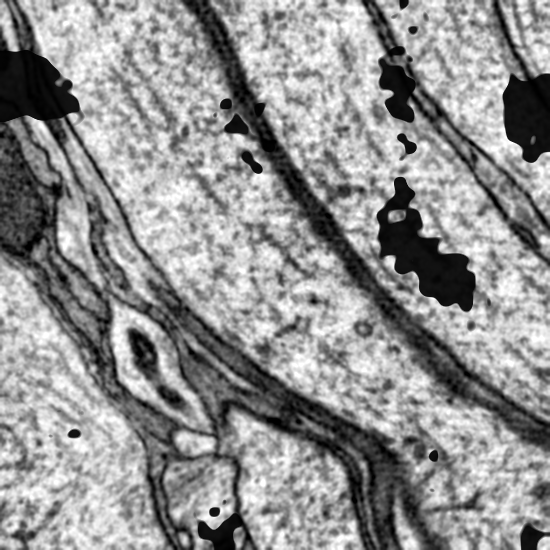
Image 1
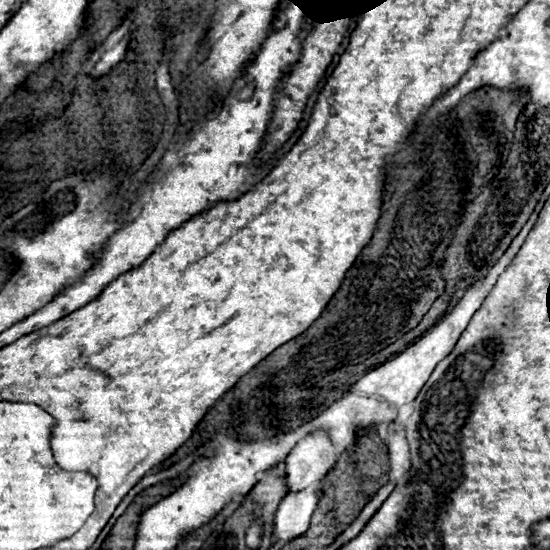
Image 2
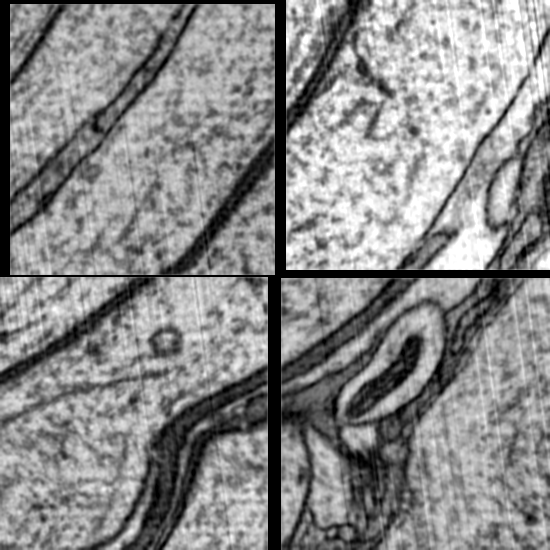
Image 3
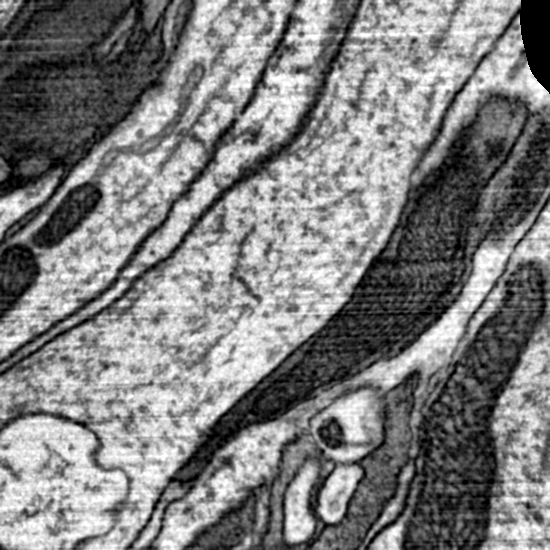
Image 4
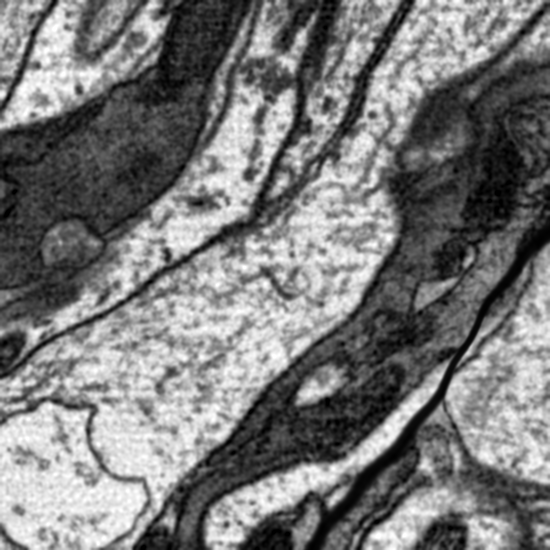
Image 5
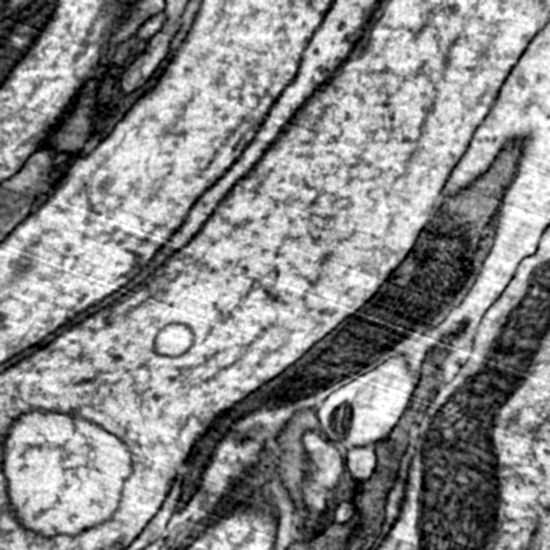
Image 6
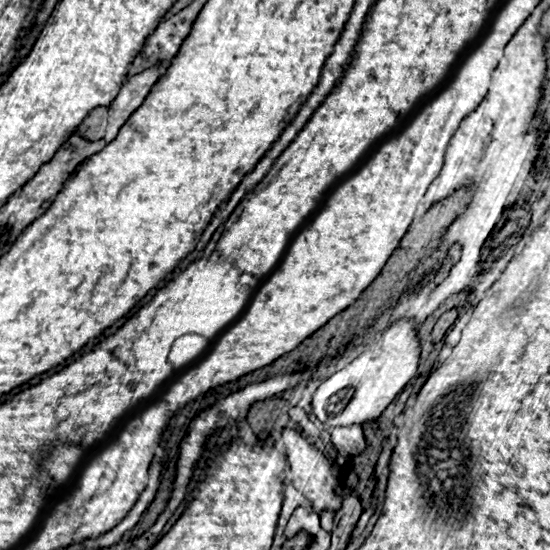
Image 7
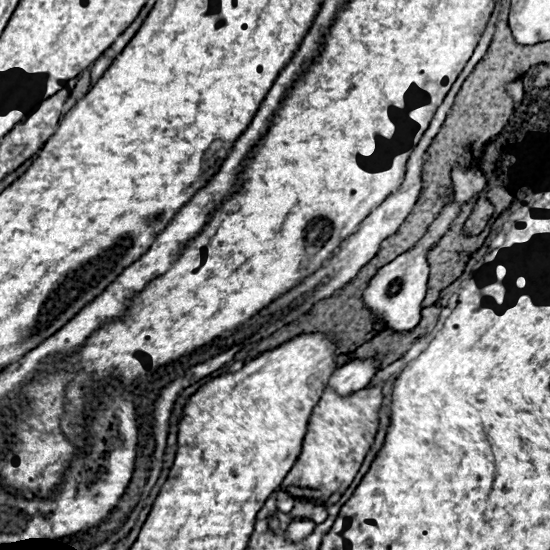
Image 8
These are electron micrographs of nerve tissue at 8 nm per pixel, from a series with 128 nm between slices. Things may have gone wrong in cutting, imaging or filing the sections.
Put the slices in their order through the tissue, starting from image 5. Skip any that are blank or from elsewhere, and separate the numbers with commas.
5, 2, 4, 6, 7, 3, 1, 8

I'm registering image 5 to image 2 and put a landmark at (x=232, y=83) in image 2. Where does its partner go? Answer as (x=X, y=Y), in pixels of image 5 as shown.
(x=274, y=78)

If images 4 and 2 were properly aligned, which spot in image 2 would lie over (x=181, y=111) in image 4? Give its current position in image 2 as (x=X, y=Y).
(x=170, y=112)

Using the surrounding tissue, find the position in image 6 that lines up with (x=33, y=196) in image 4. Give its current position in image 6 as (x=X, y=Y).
(x=55, y=182)

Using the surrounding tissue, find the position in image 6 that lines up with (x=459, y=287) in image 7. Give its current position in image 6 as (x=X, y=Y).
(x=468, y=296)

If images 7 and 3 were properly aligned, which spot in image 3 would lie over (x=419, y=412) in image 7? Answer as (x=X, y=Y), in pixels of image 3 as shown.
(x=433, y=422)

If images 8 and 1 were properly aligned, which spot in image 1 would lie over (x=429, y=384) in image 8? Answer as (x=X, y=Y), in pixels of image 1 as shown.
(x=102, y=439)

